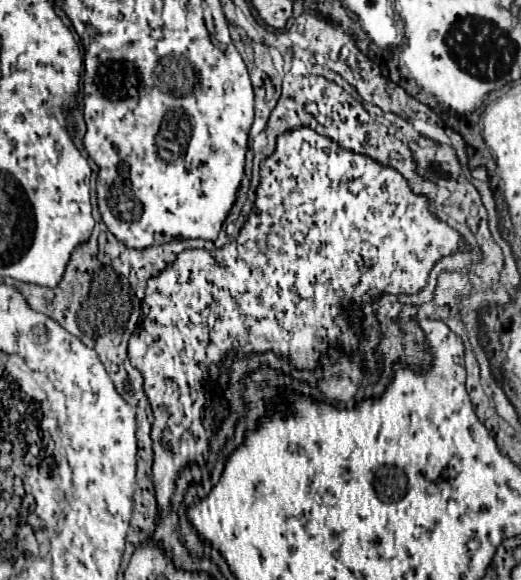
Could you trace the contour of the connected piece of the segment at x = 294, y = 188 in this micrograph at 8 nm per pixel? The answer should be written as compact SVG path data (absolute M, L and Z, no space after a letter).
M301 126L301 128L281 134L277 138L275 152L267 160L261 162L261 184L257 188L257 200L255 200L253 212L249 214L239 236L233 242L229 242L227 246L211 250L211 252L191 250L191 248L181 252L175 258L175 262L171 262L165 270L161 270L157 276L153 276L149 280L145 298L141 300L141 320L139 320L139 326L135 328L133 336L129 338L129 358L131 358L131 364L145 378L145 394L151 402L151 408L173 408L173 412L169 412L169 420L165 420L165 428L169 428L169 432L165 432L165 452L179 452L179 442L183 440L181 428L203 428L203 420L209 416L209 404L219 402L219 392L217 392L217 388L213 388L213 380L221 372L225 372L225 380L229 378L229 374L227 374L229 370L223 362L231 352L237 352L239 356L249 356L253 352L263 354L263 352L273 350L281 358L289 356L291 366L297 370L315 370L319 366L319 358L321 358L321 350L317 344L319 336L323 338L325 348L336 345L341 346L345 352L359 352L359 338L356 333L361 329L361 323L359 323L363 316L361 306L365 302L373 302L383 294L395 294L395 296L417 294L419 290L423 290L427 286L431 268L443 256L451 256L463 248L465 248L463 236L455 228L451 228L447 222L439 220L429 210L429 198L423 194L415 194L409 188L409 182L395 168L377 164L377 160L369 160L369 156L361 156L353 150L347 150L347 148L339 146L335 140L331 140L329 136L315 132L313 128Z

